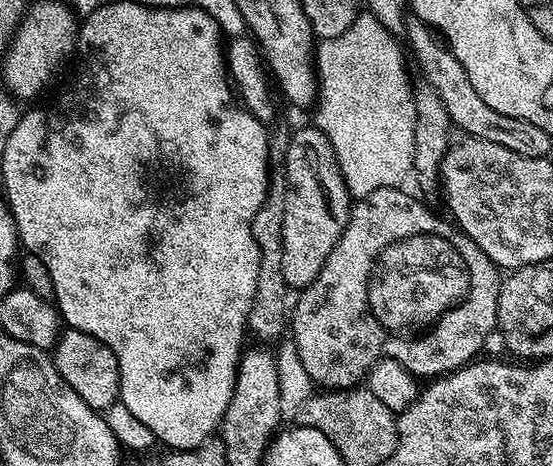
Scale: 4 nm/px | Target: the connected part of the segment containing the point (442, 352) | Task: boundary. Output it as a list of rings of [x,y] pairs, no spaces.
[[[399,186],[381,187],[351,206],[349,223],[340,241],[333,246],[320,273],[297,294],[298,301],[293,302],[288,331],[300,353],[300,361],[304,361],[304,369],[308,369],[308,377],[312,377],[319,388],[353,389],[369,376],[375,363],[383,358],[376,317],[372,317],[368,309],[372,283],[368,279],[370,261],[380,253],[386,242],[405,234],[427,230],[442,237],[454,237],[454,253],[466,257],[472,273],[470,301],[464,309],[446,315],[446,323],[442,323],[432,337],[420,343],[420,367],[436,369],[438,365],[440,377],[449,375],[477,360],[480,355],[478,350],[489,341],[490,334],[495,334],[498,325],[499,268],[495,267],[484,249],[480,249],[480,245],[456,228],[453,222],[440,219],[422,203],[424,201],[419,196],[416,198],[403,189]]]

